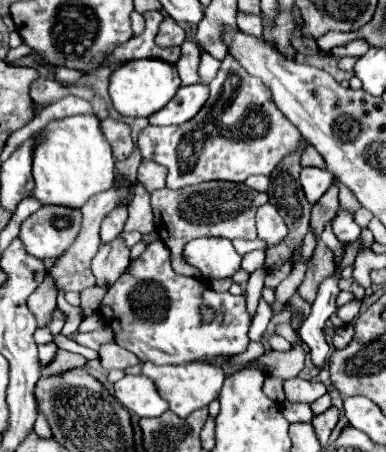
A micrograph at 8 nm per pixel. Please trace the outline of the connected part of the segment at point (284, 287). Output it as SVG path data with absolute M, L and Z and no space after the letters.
M311 257L298 262L290 274L277 286L275 289L276 299L271 306L273 314L280 313L283 304L286 302L296 303L297 310L304 311L304 320L310 314L312 305L303 300L298 293L298 287L304 278L309 260L311 260Z

